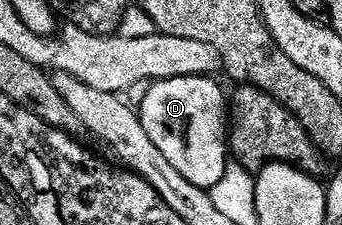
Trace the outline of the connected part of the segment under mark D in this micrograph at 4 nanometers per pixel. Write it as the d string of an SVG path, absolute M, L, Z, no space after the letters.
M212 76L202 78L171 78L161 82L151 83L146 100L138 108L138 113L150 140L162 151L162 156L190 180L198 188L211 191L213 186L222 180L230 161L230 147L228 144L229 119L226 117L226 90L216 83Z

